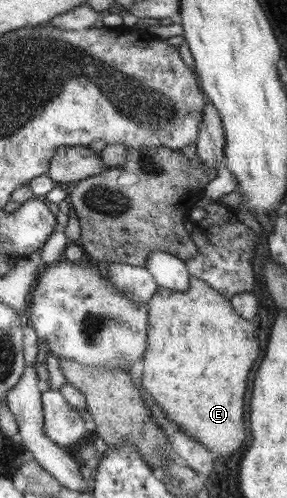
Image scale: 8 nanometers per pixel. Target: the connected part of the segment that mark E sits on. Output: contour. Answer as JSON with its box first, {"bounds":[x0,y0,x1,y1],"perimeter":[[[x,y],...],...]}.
{"bounds":[141,277,259,456],"perimeter":[[[195,277],[191,278],[191,284],[185,292],[177,292],[159,287],[157,292],[148,300],[146,306],[148,306],[149,339],[147,349],[145,349],[141,360],[143,362],[141,387],[148,392],[149,398],[153,399],[157,406],[188,435],[203,443],[207,448],[214,450],[217,456],[233,454],[243,444],[243,440],[247,438],[247,422],[245,422],[245,414],[243,414],[245,390],[247,390],[249,372],[251,372],[253,364],[259,358],[259,340],[255,336],[255,324],[245,320],[245,317],[232,306],[232,301],[226,295],[222,295],[220,291],[213,290],[213,287],[209,286],[207,282]]]}

